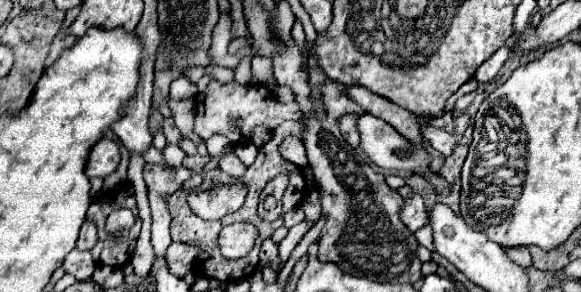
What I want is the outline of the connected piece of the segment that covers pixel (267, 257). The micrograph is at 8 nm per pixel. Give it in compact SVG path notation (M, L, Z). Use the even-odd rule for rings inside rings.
M268 238L263 242L259 258L260 266L270 264L271 268L275 272L279 272L281 270L280 259L278 258L278 244L274 243L272 239Z

